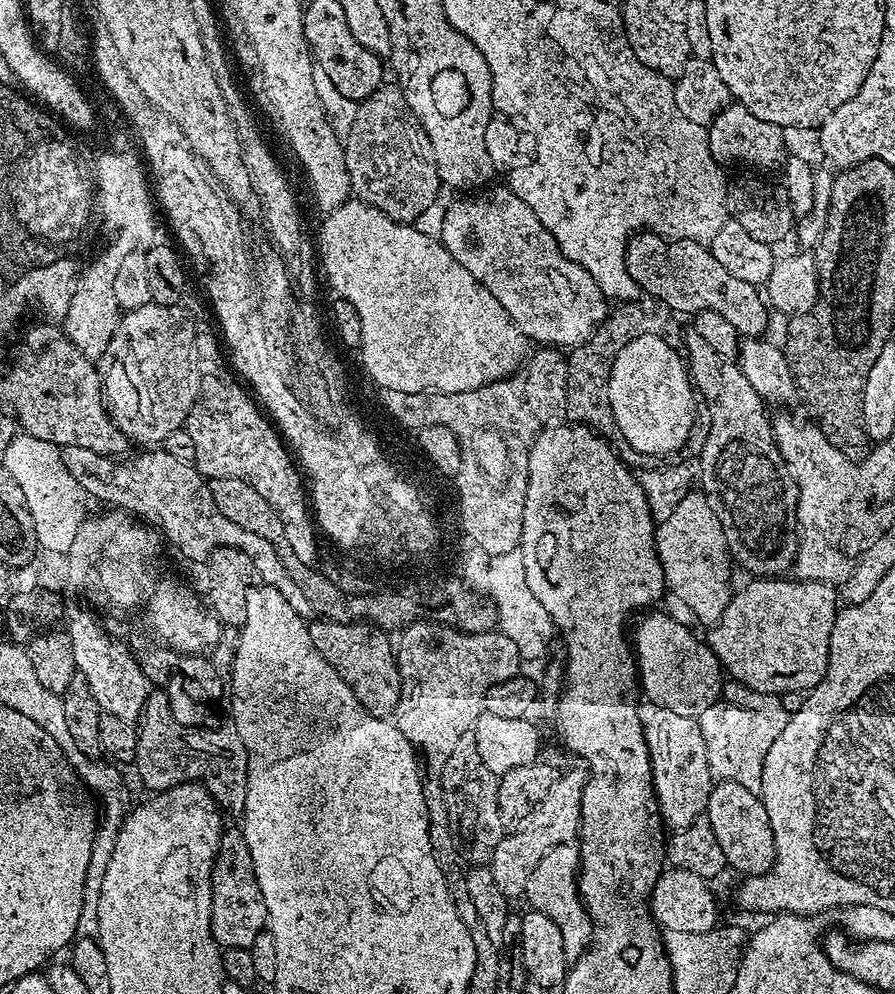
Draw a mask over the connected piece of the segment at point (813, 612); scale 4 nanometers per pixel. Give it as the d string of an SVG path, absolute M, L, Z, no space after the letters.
M752 578L744 589L733 591L726 610L715 624L707 629L706 643L718 659L721 669L740 684L745 684L752 692L804 692L826 674L830 630L838 611L838 592L831 584L817 580L797 580L795 578Z

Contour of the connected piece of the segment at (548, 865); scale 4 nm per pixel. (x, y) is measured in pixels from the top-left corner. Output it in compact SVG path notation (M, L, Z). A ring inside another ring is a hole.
M575 843L559 844L549 848L548 853L534 866L534 874L526 882L523 899L529 900L531 911L546 914L553 919L562 933L562 944L566 946L569 961L575 962L594 940L594 925L591 916L580 900L578 873L580 871L580 849Z

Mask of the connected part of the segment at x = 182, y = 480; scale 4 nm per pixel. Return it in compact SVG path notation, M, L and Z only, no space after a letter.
M66 446L61 448L60 453L66 470L74 474L78 486L82 486L84 493L91 499L93 496L104 503L101 505L115 506L137 517L145 516L140 517L145 521L153 520L162 536L164 531L163 539L168 539L174 547L180 548L181 554L188 560L203 562L215 548L242 550L249 556L250 562L254 562L260 584L269 584L278 590L278 594L290 602L299 616L308 618L313 615L310 602L306 602L306 594L302 594L302 590L298 590L298 582L290 578L289 565L284 564L280 557L281 549L258 534L250 534L250 530L242 530L242 526L237 526L235 522L230 522L230 518L223 516L222 510L214 506L209 481L200 475L195 463L182 461L165 450L140 451L137 456L127 457L128 464L120 464L124 462L94 450L86 450L86 446Z

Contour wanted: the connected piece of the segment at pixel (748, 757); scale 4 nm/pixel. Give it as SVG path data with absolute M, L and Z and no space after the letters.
M726 700L716 701L697 720L706 740L706 760L712 780L717 783L724 780L738 782L740 786L758 794L761 790L766 753L777 737L779 721L776 722L760 710L730 704Z

